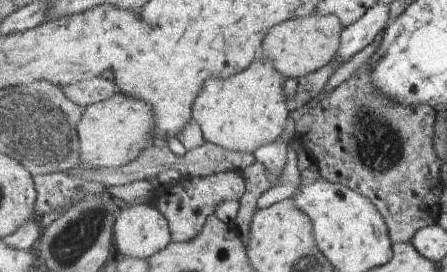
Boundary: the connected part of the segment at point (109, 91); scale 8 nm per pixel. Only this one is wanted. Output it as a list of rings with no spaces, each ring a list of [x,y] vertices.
[[[103,77],[91,79],[91,81],[79,81],[79,83],[71,83],[63,89],[67,99],[80,106],[81,109],[90,107],[112,99],[115,94],[115,83],[107,81]]]

